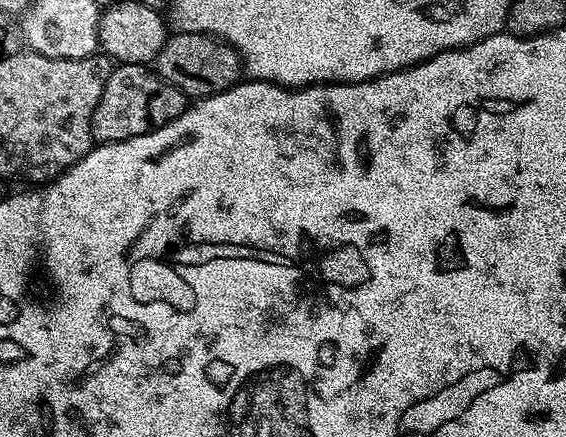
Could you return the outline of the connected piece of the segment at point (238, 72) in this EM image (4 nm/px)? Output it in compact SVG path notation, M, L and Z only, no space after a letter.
M176 32L169 35L164 48L157 54L154 70L170 86L178 86L189 98L203 98L224 92L237 83L242 76L242 61L239 52L214 36L199 32Z

